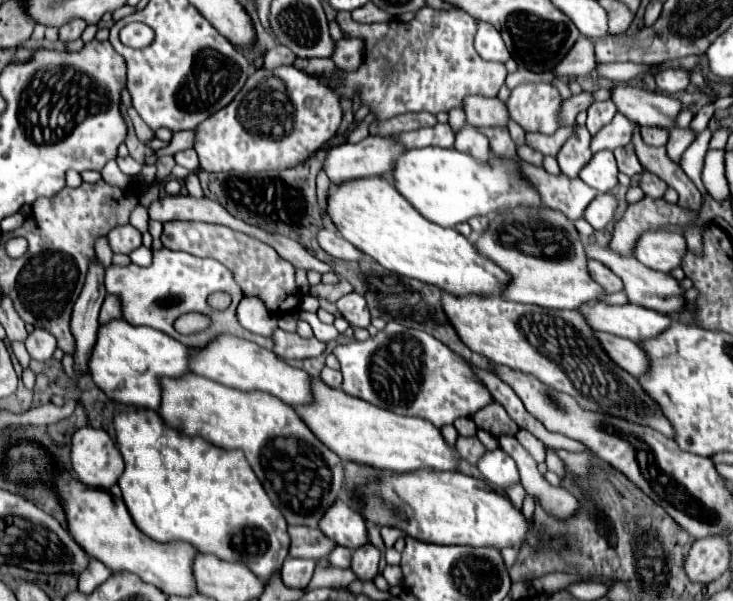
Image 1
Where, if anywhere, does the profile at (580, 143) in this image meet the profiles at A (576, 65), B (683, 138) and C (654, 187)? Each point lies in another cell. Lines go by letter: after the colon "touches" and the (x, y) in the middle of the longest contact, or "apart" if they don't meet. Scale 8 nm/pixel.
A: apart
B: apart
C: apart

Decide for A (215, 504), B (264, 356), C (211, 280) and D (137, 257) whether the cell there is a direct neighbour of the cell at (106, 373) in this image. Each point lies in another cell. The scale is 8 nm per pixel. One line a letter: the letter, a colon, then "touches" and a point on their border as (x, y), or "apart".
A: touches (143, 407)
B: touches (189, 360)
C: touches (156, 330)
D: apart

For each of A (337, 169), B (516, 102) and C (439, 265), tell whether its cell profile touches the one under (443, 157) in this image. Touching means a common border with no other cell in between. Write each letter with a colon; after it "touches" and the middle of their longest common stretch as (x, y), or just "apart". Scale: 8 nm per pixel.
A: touches (397, 158)
B: apart
C: touches (419, 210)

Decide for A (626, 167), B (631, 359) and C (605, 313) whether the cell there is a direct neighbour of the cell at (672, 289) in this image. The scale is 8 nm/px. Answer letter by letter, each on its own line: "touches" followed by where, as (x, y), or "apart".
A: apart
B: apart
C: touches (648, 308)

